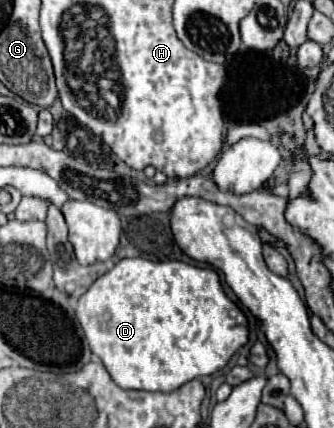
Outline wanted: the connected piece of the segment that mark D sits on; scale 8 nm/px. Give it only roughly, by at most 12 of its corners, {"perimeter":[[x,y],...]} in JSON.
{"perimeter":[[118,261],[78,297],[122,389],[170,393],[248,341],[218,273]]}

